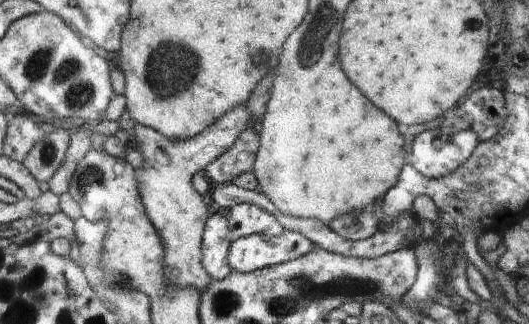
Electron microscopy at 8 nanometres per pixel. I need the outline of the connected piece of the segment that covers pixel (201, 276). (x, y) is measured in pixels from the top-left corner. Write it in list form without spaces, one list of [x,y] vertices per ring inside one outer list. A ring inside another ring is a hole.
[[[245,104],[236,105],[215,123],[206,127],[201,133],[189,139],[176,139],[165,137],[156,129],[135,123],[131,131],[134,147],[139,151],[145,162],[142,169],[137,169],[138,190],[147,212],[148,218],[155,226],[164,245],[164,279],[172,286],[192,287],[201,295],[210,285],[212,277],[202,264],[202,235],[204,225],[209,217],[208,198],[203,197],[191,184],[191,178],[198,171],[204,170],[208,163],[217,159],[225,150],[228,150],[237,141],[239,134],[252,125],[252,115]]]

